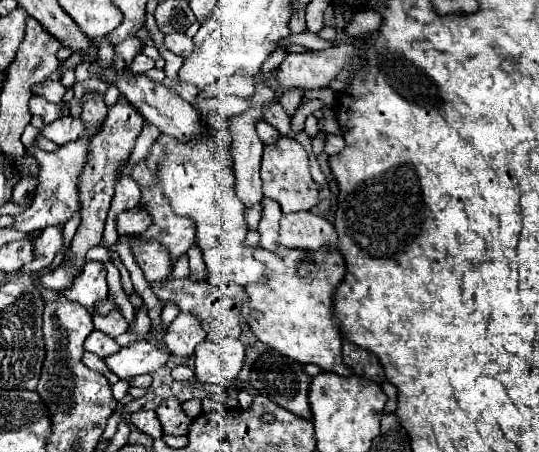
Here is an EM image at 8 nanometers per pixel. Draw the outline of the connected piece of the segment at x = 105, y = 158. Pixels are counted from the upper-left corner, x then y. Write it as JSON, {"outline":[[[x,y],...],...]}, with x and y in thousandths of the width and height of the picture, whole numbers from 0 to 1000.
{"outline":[[[219,223],[212,237],[200,241],[200,259],[189,277],[189,290],[182,299],[171,303],[167,316],[167,338],[163,338],[163,361],[148,387],[148,405],[145,405],[145,423],[148,423],[148,440],[152,440],[152,493],[145,502],[145,515],[134,529],[134,564],[137,564],[137,586],[145,591],[145,600],[152,600],[156,591],[156,564],[167,546],[186,542],[189,533],[189,515],[193,515],[193,493],[197,493],[197,476],[204,462],[204,445],[219,405],[219,378],[223,365],[234,361],[234,352],[241,347],[245,330],[249,330],[249,312],[263,290],[263,254],[241,232],[241,228],[226,228]]]}

